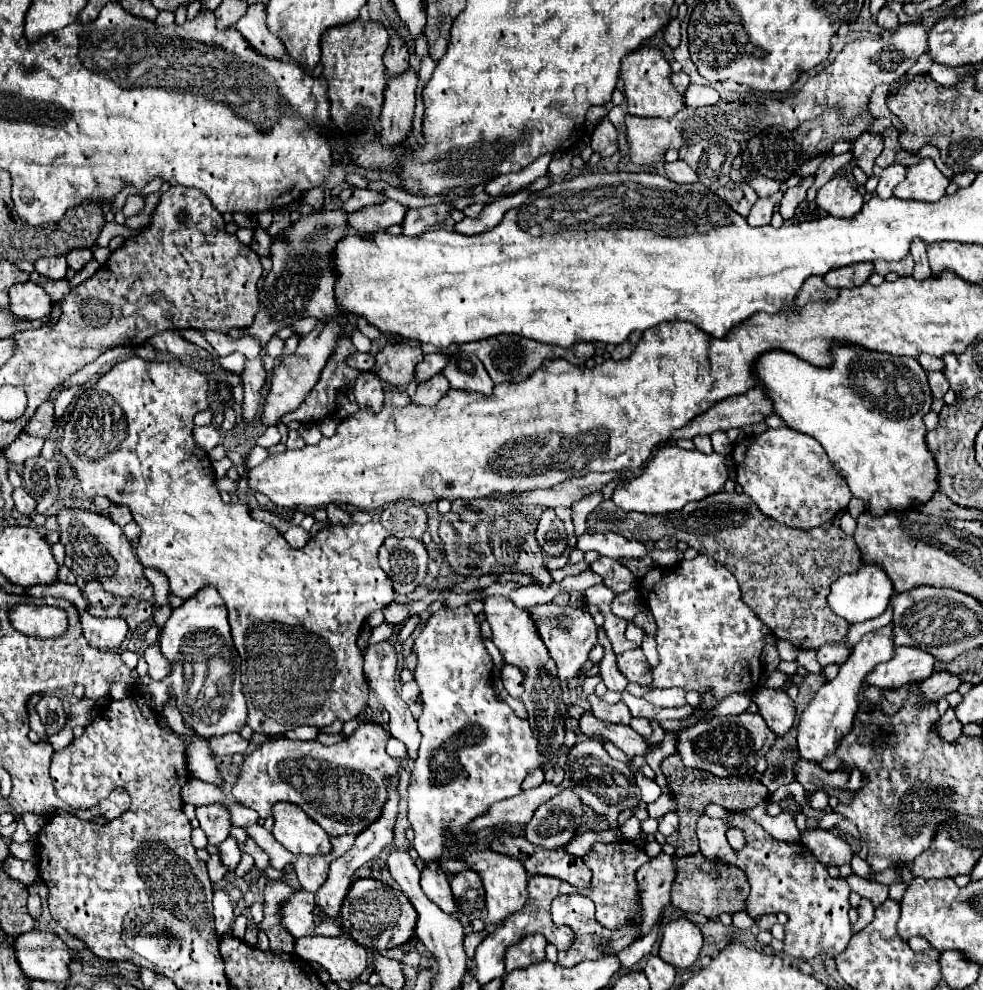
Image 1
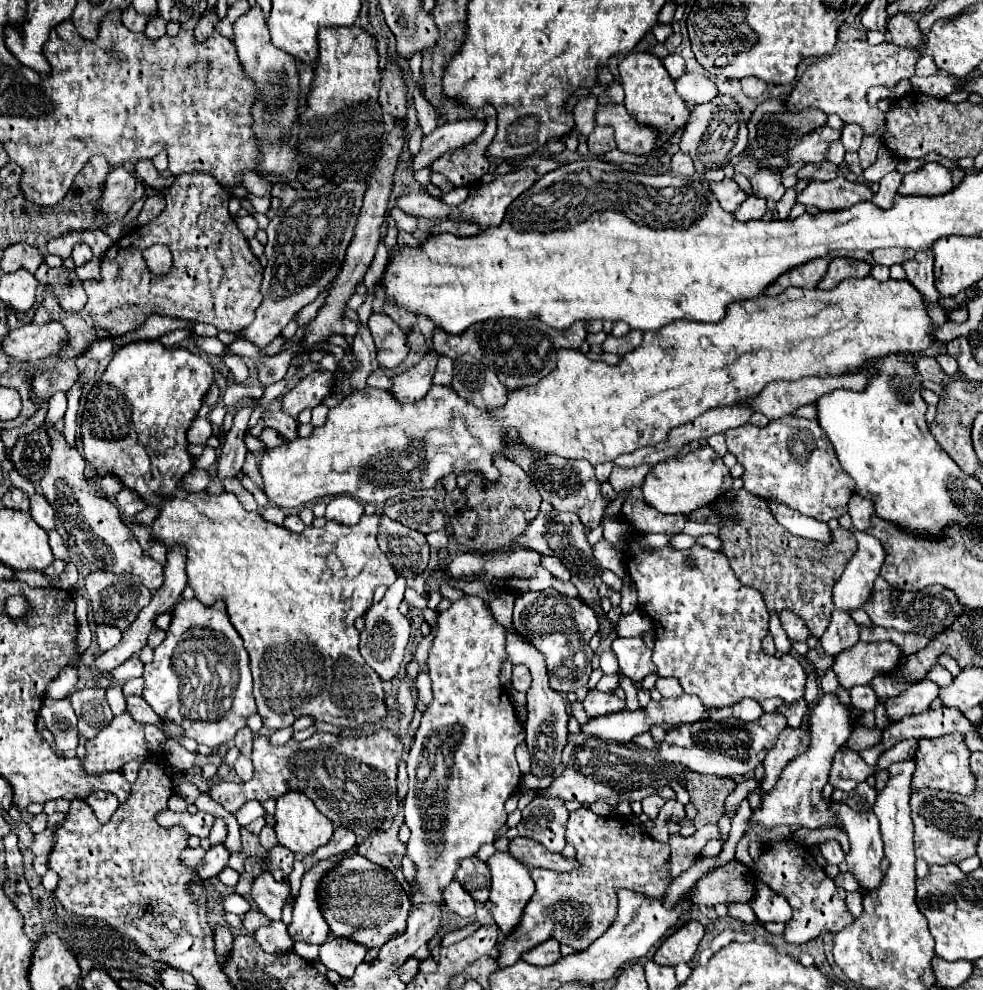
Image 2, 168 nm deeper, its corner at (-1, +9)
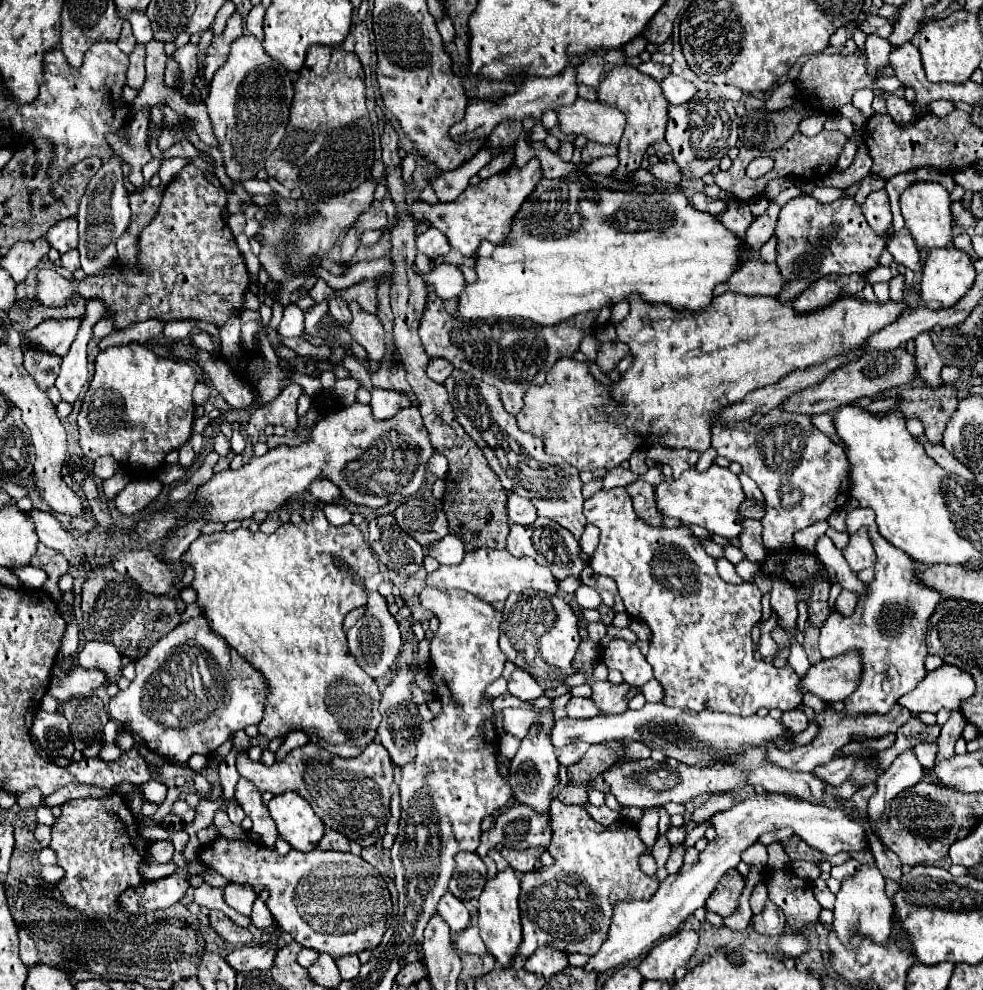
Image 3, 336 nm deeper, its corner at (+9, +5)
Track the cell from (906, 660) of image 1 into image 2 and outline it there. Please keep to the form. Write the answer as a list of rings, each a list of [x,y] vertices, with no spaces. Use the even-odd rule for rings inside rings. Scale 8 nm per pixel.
[[[857,642],[853,648],[841,652],[835,658],[833,668],[835,668],[835,674],[839,678],[839,684],[845,690],[851,690],[857,684],[869,684],[875,676],[887,674],[887,672],[895,670],[901,664],[903,658],[905,658],[903,656],[903,650],[901,648],[895,648],[893,642]]]

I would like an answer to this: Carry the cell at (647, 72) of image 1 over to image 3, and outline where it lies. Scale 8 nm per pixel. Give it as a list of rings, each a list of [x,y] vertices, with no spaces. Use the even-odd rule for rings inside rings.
[[[619,66],[613,68],[605,80],[601,82],[599,90],[597,90],[597,102],[609,104],[619,108],[625,118],[627,118],[627,126],[625,126],[625,136],[619,142],[619,166],[617,170],[611,174],[613,180],[625,182],[629,180],[629,174],[633,174],[635,170],[639,170],[641,160],[647,152],[649,146],[663,142],[665,140],[665,126],[667,126],[667,100],[661,92],[661,86],[647,74],[641,74],[637,68],[633,66]]]

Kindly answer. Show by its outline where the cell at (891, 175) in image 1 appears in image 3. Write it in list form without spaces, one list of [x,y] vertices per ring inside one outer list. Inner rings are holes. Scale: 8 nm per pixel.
[[[875,190],[867,196],[867,200],[861,206],[863,216],[867,218],[869,226],[875,234],[885,236],[885,232],[891,230],[891,208],[889,208],[889,196],[885,190]]]

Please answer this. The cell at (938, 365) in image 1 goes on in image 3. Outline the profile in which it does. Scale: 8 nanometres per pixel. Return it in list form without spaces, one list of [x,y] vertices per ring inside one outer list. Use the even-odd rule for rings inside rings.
[[[943,366],[941,370],[941,376],[943,376],[943,382],[945,384],[957,384],[961,380],[961,368],[959,366]]]

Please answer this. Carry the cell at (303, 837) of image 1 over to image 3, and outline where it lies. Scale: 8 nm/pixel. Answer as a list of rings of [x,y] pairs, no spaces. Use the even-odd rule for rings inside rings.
[[[285,792],[273,796],[267,808],[277,824],[279,834],[291,844],[291,848],[301,852],[317,848],[319,840],[325,834],[325,826],[315,816],[305,798],[297,796],[297,792]]]

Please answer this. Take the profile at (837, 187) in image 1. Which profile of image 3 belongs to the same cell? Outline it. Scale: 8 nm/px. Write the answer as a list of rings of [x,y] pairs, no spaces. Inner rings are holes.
[[[813,196],[791,198],[779,214],[775,228],[777,260],[785,286],[777,300],[783,304],[795,300],[809,284],[831,274],[863,274],[879,266],[879,256],[885,248],[885,238],[875,236],[869,228],[861,206],[853,198],[839,198],[831,204],[821,204]]]

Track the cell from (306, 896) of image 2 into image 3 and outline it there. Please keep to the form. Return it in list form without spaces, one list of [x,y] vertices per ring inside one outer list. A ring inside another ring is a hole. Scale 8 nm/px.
[[[241,946],[233,952],[229,952],[225,956],[227,964],[235,970],[235,972],[251,972],[251,970],[265,970],[273,966],[273,958],[275,958],[277,946]]]

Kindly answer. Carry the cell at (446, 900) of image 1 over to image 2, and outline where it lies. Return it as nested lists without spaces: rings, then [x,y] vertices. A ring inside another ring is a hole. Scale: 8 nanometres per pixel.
[[[451,882],[445,890],[443,890],[443,900],[447,904],[447,908],[463,918],[473,918],[475,914],[475,900],[461,888],[459,882]]]

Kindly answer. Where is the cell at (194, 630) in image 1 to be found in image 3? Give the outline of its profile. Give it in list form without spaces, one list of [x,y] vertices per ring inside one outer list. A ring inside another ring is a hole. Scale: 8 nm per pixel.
[[[203,616],[191,618],[165,634],[147,656],[135,662],[135,668],[137,676],[129,688],[111,696],[109,714],[129,732],[137,734],[147,748],[157,752],[165,762],[187,766],[193,754],[213,754],[215,748],[219,748],[233,732],[243,730],[249,724],[259,724],[263,718],[263,708],[269,694],[265,676],[261,676],[261,672],[257,672],[257,668],[239,656],[235,649],[232,648],[231,652],[225,638],[215,636]]]

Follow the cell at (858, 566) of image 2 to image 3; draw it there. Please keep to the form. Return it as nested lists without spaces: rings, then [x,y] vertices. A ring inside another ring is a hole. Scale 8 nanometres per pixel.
[[[865,528],[849,536],[849,544],[843,548],[843,556],[853,572],[859,572],[875,564],[875,550],[869,540],[869,532],[865,532]]]

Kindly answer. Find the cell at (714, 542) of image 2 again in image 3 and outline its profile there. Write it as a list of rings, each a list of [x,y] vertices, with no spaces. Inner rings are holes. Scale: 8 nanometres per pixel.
[[[726,558],[718,559],[717,572],[727,583],[740,584],[743,582],[742,578],[737,574],[735,566]]]

